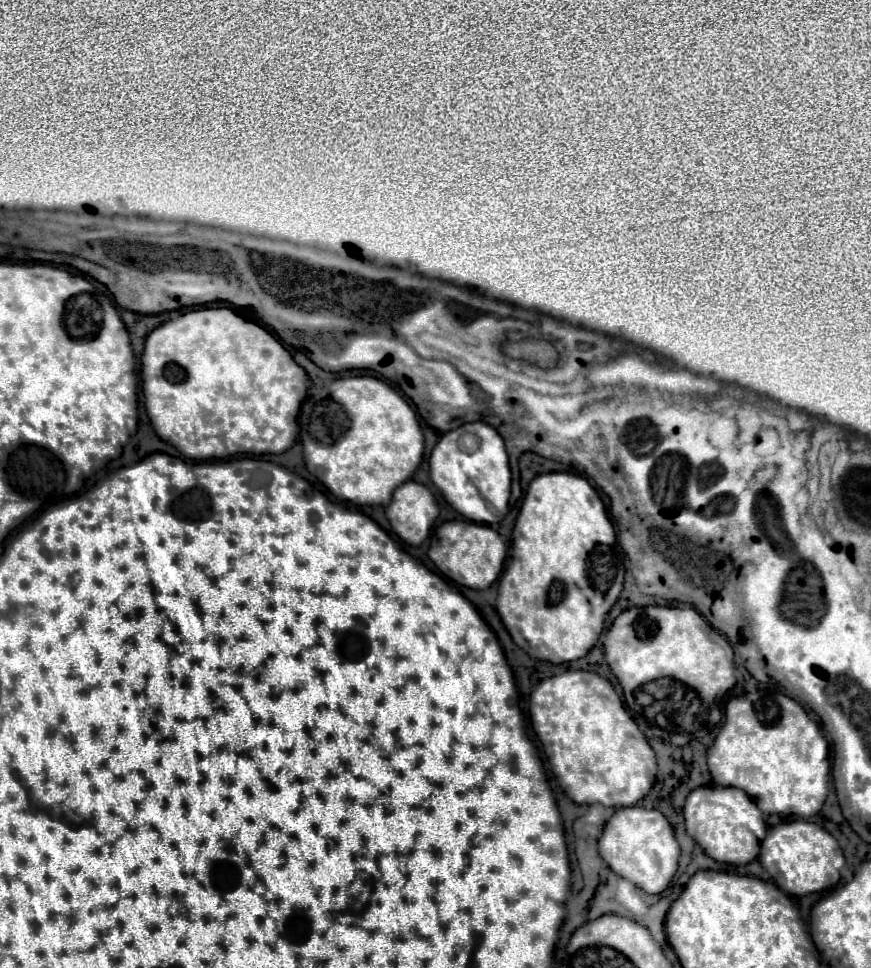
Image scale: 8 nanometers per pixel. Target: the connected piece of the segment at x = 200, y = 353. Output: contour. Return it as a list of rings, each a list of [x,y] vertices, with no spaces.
[[[208,307],[208,309],[194,309],[188,311],[172,321],[162,323],[146,337],[146,349],[142,353],[142,393],[146,401],[146,411],[152,421],[154,431],[160,435],[160,439],[174,445],[182,455],[190,459],[226,459],[232,455],[268,455],[268,453],[284,453],[290,449],[297,439],[300,431],[298,417],[302,402],[307,397],[308,375],[298,365],[292,367],[294,359],[288,355],[288,351],[282,347],[282,343],[272,337],[264,327],[244,321],[240,315],[236,315],[228,307]]]

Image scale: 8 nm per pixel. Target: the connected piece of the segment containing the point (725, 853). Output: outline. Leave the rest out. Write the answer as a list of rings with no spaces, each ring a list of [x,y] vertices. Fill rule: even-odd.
[[[720,785],[694,789],[684,805],[686,833],[716,861],[746,865],[758,857],[768,825],[756,803],[744,791]]]

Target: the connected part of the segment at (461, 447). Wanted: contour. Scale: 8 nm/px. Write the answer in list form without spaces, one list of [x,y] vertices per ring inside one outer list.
[[[464,423],[458,429],[444,433],[430,455],[430,477],[432,477],[432,483],[442,491],[444,499],[470,521],[492,525],[502,521],[508,513],[510,479],[512,479],[510,467],[508,467],[508,455],[506,455],[502,437],[488,423]]]

